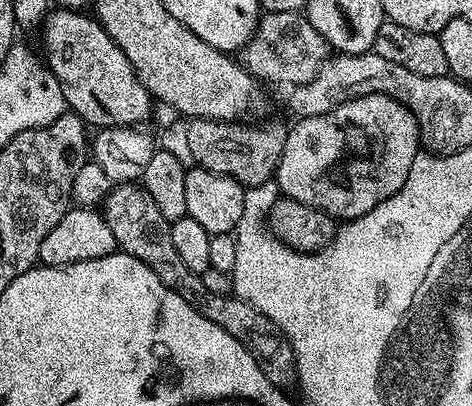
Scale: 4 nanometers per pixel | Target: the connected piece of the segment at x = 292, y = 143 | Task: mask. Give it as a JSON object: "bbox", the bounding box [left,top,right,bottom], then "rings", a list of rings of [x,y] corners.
{"bbox":[273,93,421,219],"rings":[[[374,93],[373,95],[354,97],[345,103],[341,103],[337,107],[333,107],[333,111],[329,111],[326,115],[301,117],[294,123],[296,124],[295,126],[290,126],[290,128],[287,129],[285,147],[281,151],[279,166],[275,169],[273,180],[277,186],[278,192],[282,194],[282,196],[293,199],[297,203],[305,203],[305,207],[317,207],[336,219],[360,217],[369,211],[373,211],[373,207],[377,207],[377,203],[389,199],[389,195],[393,195],[397,192],[397,190],[405,183],[405,179],[409,179],[409,167],[413,167],[413,159],[420,156],[421,153],[419,124],[417,123],[417,119],[397,99],[393,99],[389,95]]]}

